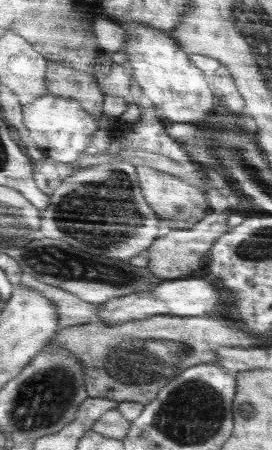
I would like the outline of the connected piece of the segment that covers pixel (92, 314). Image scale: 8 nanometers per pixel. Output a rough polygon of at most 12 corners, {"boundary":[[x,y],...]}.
{"boundary":[[19,284],[55,302],[58,330],[98,320],[100,305],[44,284]]}

